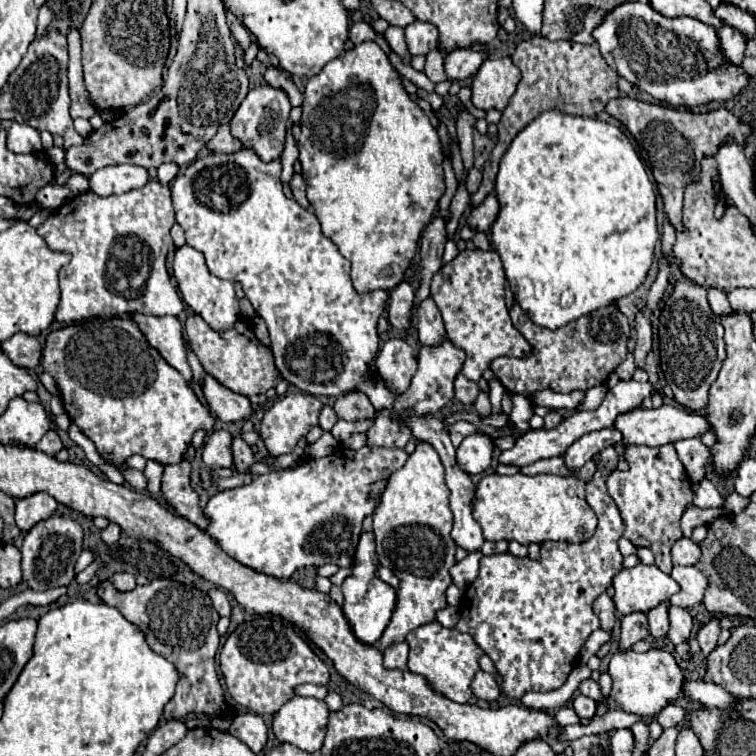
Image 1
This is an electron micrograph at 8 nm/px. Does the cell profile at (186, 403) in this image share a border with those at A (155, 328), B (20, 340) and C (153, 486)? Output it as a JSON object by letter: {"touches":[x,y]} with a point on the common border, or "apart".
{"A":{"touches":[157,350]},"B":{"touches":[41,355]},"C":{"touches":[157,462]}}

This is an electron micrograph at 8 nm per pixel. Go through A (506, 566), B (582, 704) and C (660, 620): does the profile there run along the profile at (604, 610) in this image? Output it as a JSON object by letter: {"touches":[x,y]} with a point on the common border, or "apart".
{"A":{"touches":[593,610]},"B":"apart","C":"apart"}

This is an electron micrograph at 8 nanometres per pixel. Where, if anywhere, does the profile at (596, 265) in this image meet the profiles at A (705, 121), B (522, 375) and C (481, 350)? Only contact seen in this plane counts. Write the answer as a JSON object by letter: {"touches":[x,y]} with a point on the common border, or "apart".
{"A":{"touches":[636,147]},"B":{"touches":[562,325]},"C":{"touches":[501,263]}}

